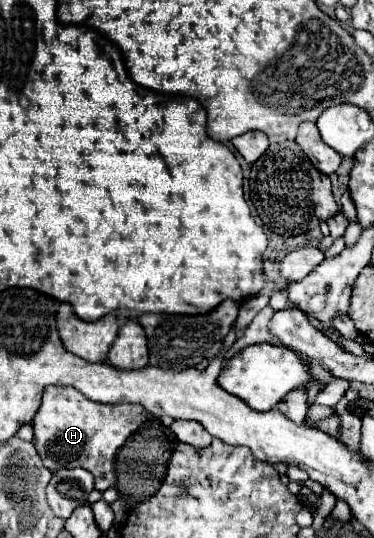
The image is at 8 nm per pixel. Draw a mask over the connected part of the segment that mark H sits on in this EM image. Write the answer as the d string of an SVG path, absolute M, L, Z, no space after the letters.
M52 385L44 389L42 405L34 415L34 445L42 463L56 473L66 467L82 467L94 475L96 489L106 491L114 487L114 457L124 441L138 431L146 417L142 405L124 403L124 405L106 405L96 403L78 393L74 387Z

